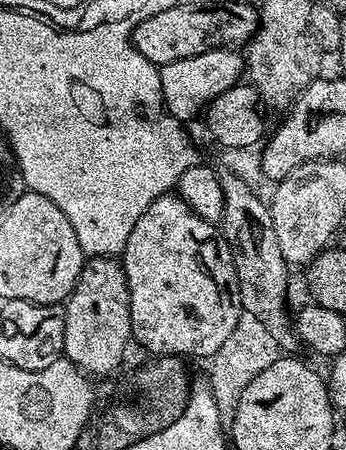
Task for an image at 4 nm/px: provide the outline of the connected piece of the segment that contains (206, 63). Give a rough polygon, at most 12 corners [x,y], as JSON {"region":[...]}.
{"region":[[223,47],[163,64],[164,107],[203,116],[241,82],[245,56]]}

